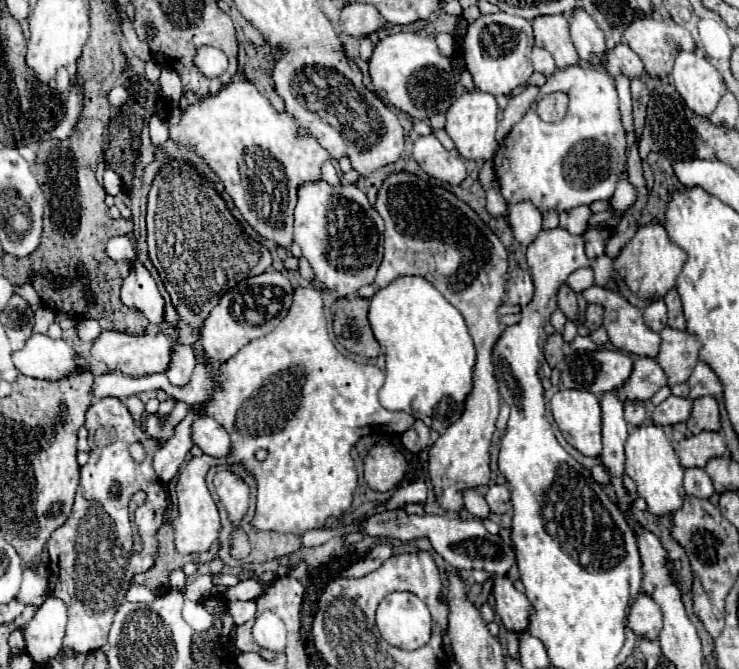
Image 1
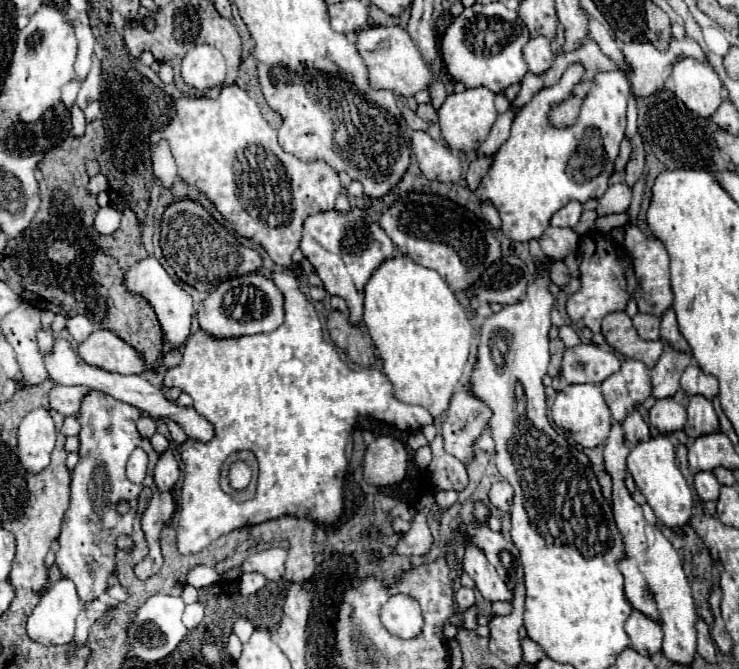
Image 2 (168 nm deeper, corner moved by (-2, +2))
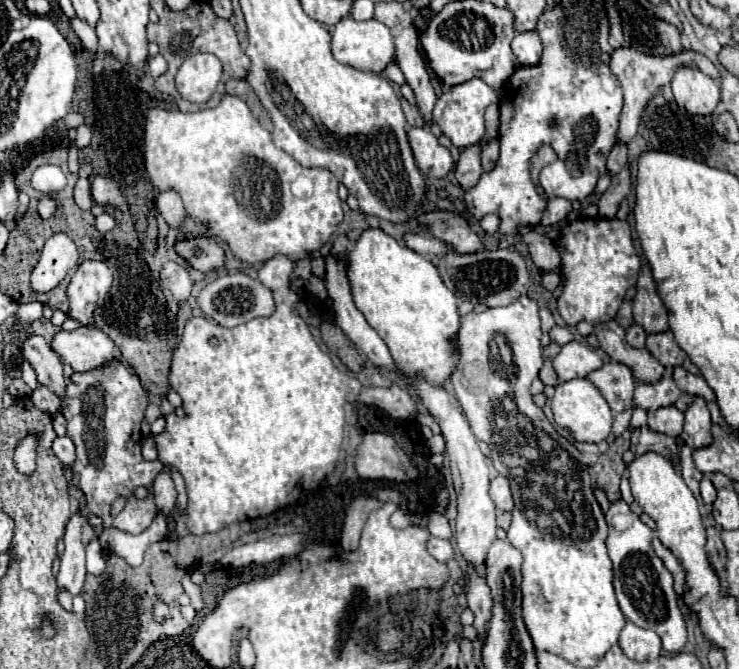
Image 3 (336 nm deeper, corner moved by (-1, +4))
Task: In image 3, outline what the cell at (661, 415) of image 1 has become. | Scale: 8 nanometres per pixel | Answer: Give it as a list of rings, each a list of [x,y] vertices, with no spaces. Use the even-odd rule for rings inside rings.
[[[674,406],[648,410],[648,426],[656,432],[670,434],[670,436],[680,436],[682,424],[684,424],[684,414]]]

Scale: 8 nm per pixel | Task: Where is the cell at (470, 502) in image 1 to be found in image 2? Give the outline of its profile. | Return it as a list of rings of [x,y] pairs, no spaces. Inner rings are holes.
[[[435,436],[435,440],[431,442],[431,450],[433,450],[433,462],[429,464],[429,478],[431,484],[437,492],[441,490],[455,490],[455,492],[463,492],[469,484],[469,476],[465,466],[451,454],[447,454],[443,450],[443,438]]]

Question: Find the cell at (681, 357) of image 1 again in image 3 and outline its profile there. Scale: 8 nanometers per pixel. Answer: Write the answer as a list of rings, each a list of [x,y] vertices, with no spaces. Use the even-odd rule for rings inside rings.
[[[666,368],[664,378],[656,384],[636,384],[634,390],[634,404],[642,410],[656,410],[664,406],[672,406],[678,396],[680,388],[672,380],[672,368]]]

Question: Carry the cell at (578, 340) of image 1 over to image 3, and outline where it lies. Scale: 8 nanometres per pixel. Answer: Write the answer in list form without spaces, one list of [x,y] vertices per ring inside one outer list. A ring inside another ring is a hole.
[[[554,326],[548,334],[550,334],[550,340],[556,342],[556,344],[560,344],[560,346],[564,346],[564,344],[568,344],[568,342],[574,340],[572,332],[568,328],[562,328],[562,326]]]

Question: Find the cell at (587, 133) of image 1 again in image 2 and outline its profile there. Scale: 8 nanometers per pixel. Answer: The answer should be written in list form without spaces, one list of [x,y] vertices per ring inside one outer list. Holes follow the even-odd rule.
[[[581,64],[569,66],[563,78],[555,86],[539,90],[533,96],[533,100],[517,112],[511,126],[511,136],[493,156],[493,164],[487,176],[481,180],[479,188],[475,190],[479,200],[489,200],[491,204],[495,204],[495,208],[501,214],[503,234],[515,242],[527,242],[531,238],[539,238],[543,230],[549,226],[551,216],[559,208],[569,204],[571,200],[577,200],[577,202],[587,202],[591,198],[599,200],[609,188],[609,178],[615,172],[615,158],[619,156],[619,144],[625,136],[625,124],[627,124],[625,108],[627,108],[629,84],[625,76],[621,72],[595,74],[593,86],[581,104],[577,122],[573,126],[563,126],[563,128],[557,128],[549,122],[549,112],[573,94],[575,86],[583,80],[583,74],[585,74],[585,68]]]

